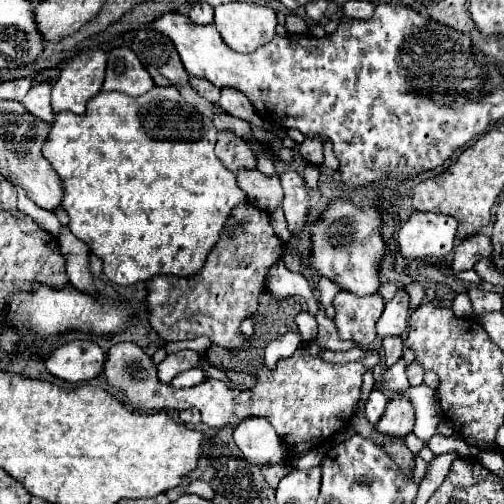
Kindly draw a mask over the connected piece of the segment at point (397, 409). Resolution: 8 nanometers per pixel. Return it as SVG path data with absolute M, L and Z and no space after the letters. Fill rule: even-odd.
M397 395L389 401L383 417L375 425L377 431L383 435L393 435L393 437L405 437L407 433L413 431L415 423L415 411L405 395Z

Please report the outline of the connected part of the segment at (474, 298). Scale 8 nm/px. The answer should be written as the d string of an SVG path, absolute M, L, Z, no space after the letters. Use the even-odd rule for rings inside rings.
M471 287L467 295L469 295L471 305L473 305L473 317L481 317L485 313L503 309L503 301L501 301L499 293L491 293L491 291L485 291L481 287Z

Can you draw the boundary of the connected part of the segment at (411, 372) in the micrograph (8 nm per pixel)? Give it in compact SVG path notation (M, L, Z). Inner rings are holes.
M411 363L407 365L407 379L409 379L409 386L416 387L423 384L425 371L421 365L417 363Z

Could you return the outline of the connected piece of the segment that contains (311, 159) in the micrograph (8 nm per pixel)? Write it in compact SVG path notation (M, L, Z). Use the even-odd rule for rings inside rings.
M305 139L299 147L299 153L307 163L315 165L323 163L323 143L319 139Z

